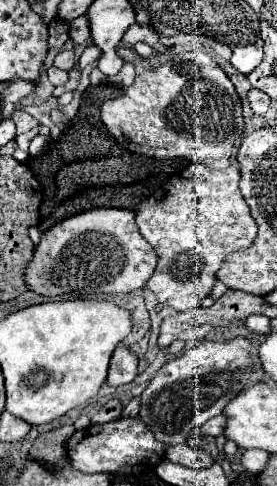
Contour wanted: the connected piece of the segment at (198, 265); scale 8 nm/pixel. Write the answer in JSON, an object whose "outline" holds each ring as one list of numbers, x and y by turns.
{"outline":[[192,163,170,179,164,195,144,199,134,207,138,229,158,255,158,265,146,287,160,303,170,305,174,311,196,309,210,295,224,257,250,247,256,239,256,221,240,193,238,181,238,167,210,169]]}

